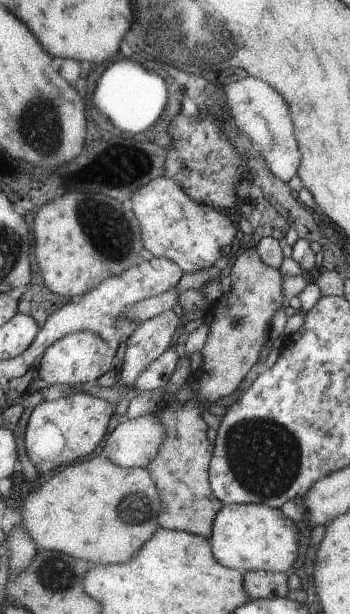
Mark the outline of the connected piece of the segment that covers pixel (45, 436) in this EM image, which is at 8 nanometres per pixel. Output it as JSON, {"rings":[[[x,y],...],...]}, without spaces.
{"rings":[[[85,393],[43,401],[34,407],[26,426],[25,445],[29,459],[40,471],[42,468],[60,467],[66,461],[92,453],[106,433],[110,413],[110,403]]]}

